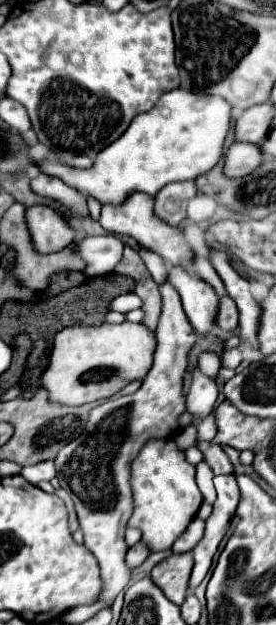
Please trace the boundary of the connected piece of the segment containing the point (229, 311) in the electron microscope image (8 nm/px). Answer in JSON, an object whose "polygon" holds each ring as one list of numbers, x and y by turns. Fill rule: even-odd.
{"polygon":[[230,297,220,299,216,325,220,329,224,329,224,331,236,331,236,327,238,327,238,307]]}

